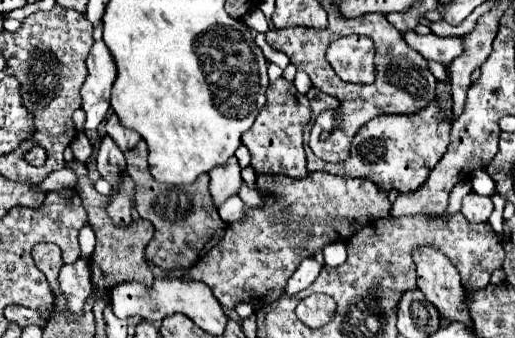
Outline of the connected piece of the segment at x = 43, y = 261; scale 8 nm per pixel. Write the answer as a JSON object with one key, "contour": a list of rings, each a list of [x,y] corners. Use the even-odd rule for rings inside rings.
{"contour":[[[39,243],[33,249],[33,259],[35,259],[35,265],[45,273],[53,293],[57,295],[57,275],[59,275],[59,269],[63,267],[61,249],[53,243]]]}

